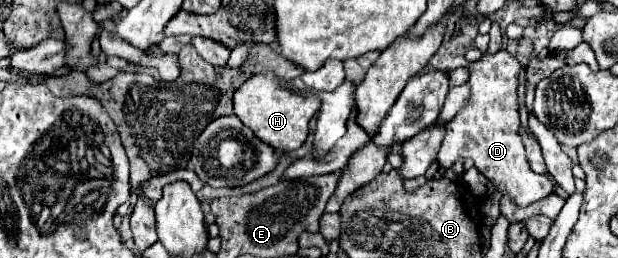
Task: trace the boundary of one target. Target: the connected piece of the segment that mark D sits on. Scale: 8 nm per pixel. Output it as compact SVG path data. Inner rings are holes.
M505 49L491 55L485 53L469 69L469 105L465 105L447 125L445 137L437 155L441 167L449 169L457 159L473 159L473 165L483 173L499 193L507 193L521 207L547 197L553 191L551 179L531 171L525 147L519 135L519 71L521 65Z

